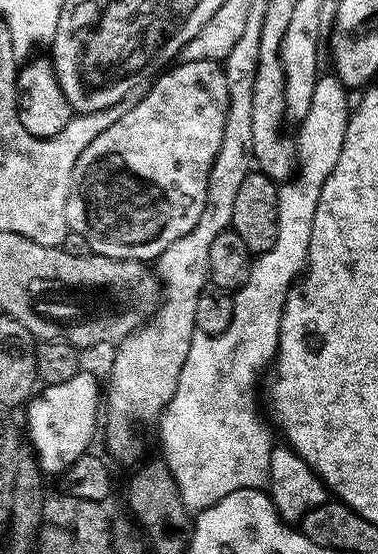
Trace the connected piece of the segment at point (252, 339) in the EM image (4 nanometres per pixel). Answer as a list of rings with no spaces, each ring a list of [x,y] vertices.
[[[328,72],[319,75],[312,98],[309,100],[309,110],[300,122],[299,132],[296,132],[298,171],[278,189],[276,242],[272,250],[257,253],[253,257],[248,282],[244,282],[244,286],[240,286],[237,292],[233,293],[234,313],[228,330],[224,330],[218,336],[206,336],[203,332],[195,331],[192,346],[188,346],[188,358],[184,358],[184,370],[180,370],[176,394],[172,394],[172,402],[168,402],[168,406],[157,421],[156,429],[158,428],[158,436],[162,439],[161,455],[170,468],[172,478],[176,478],[180,498],[184,498],[184,506],[191,514],[202,512],[208,506],[220,502],[220,498],[232,494],[232,490],[237,488],[269,489],[269,470],[272,468],[271,459],[276,439],[260,407],[258,375],[262,371],[265,373],[278,355],[282,311],[286,308],[290,289],[299,283],[310,259],[312,221],[316,219],[320,190],[324,190],[324,182],[336,168],[344,146],[344,138],[347,137],[347,122],[350,121],[352,110],[352,102],[350,104],[348,95],[349,89],[337,73]]]

